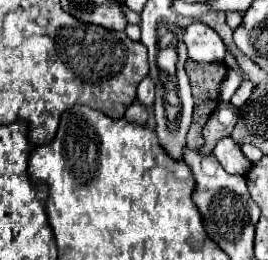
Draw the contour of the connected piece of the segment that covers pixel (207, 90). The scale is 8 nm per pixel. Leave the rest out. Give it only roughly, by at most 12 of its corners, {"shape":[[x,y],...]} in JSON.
{"shape":[[185,62],[195,110],[187,146],[203,146],[201,130],[219,104],[219,84],[227,66],[221,62]]}

